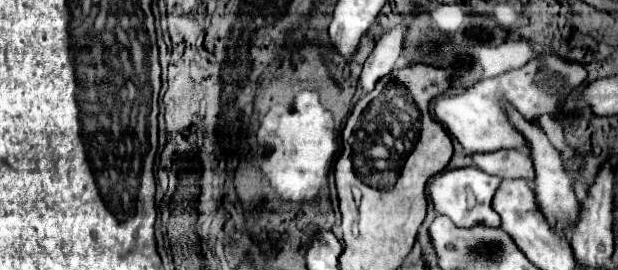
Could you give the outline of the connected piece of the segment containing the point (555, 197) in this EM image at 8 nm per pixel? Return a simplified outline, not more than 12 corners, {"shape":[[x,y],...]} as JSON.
{"shape":[[511,122],[529,140],[535,194],[551,224],[573,226],[579,200],[543,128]]}

